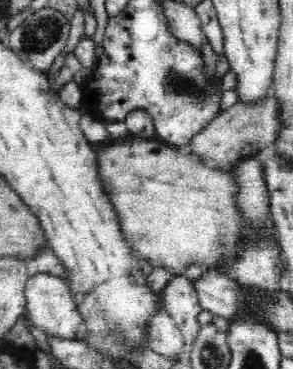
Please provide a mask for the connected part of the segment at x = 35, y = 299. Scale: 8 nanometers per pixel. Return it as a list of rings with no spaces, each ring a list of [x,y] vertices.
[[[37,273],[27,278],[24,296],[26,297],[26,313],[24,317],[30,325],[44,332],[48,337],[74,340],[83,325],[81,311],[74,302],[73,294],[63,278],[46,273]]]

